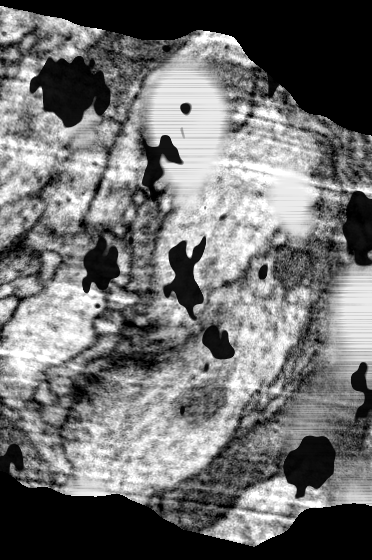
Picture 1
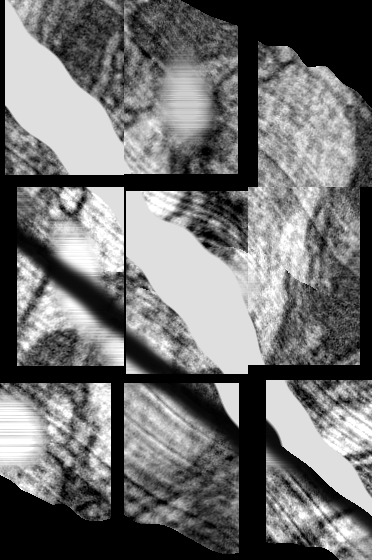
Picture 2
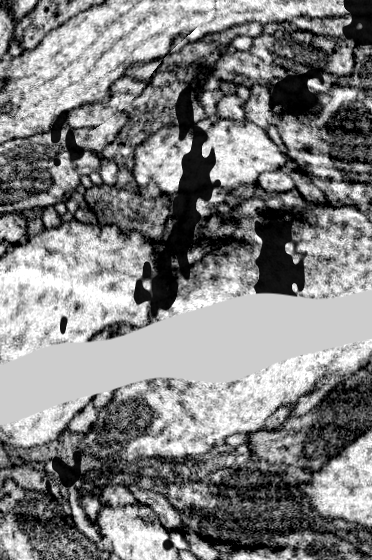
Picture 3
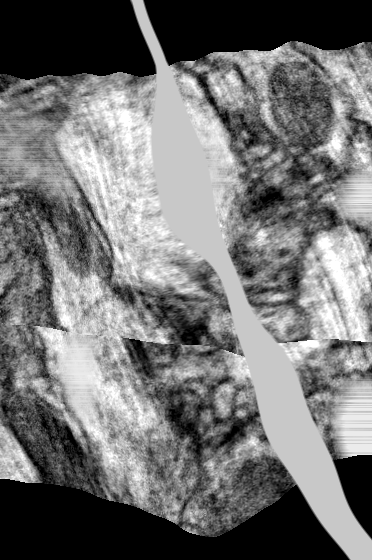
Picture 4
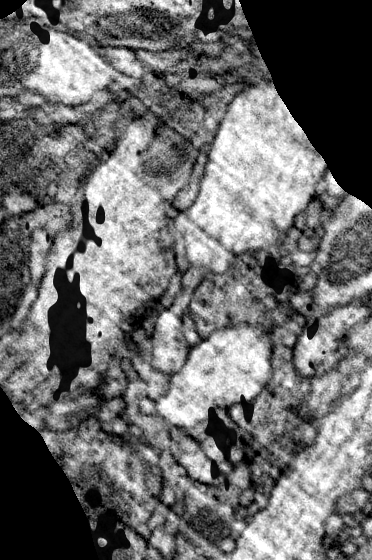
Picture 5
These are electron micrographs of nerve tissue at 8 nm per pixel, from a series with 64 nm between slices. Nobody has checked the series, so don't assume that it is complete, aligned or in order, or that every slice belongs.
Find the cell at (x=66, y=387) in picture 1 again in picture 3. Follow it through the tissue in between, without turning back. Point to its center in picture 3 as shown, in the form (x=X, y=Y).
(x=271, y=182)

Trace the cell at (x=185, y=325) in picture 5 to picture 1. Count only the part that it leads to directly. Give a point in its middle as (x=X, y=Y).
(x=119, y=297)

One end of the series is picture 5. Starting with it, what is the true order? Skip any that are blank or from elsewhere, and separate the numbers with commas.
5, 4, 3, 2, 1

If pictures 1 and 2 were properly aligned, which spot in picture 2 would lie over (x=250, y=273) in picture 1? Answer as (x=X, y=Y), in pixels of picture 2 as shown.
(x=181, y=353)

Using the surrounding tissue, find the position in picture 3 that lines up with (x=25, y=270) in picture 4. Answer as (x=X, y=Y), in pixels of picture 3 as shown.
(x=157, y=488)

